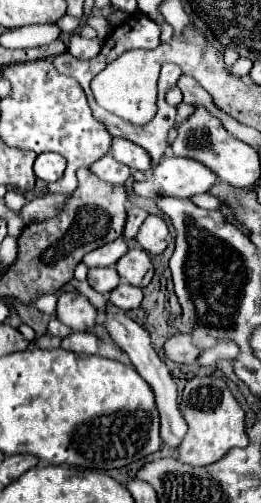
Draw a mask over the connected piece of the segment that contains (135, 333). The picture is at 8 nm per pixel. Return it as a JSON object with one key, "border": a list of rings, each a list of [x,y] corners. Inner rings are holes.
{"border":[[[107,307],[107,313],[105,313],[105,327],[107,331],[111,333],[111,339],[115,345],[119,345],[131,359],[131,365],[135,367],[135,371],[139,375],[143,375],[143,379],[149,383],[153,395],[155,395],[155,405],[157,405],[157,411],[159,411],[159,419],[161,419],[161,439],[171,445],[173,449],[177,449],[177,445],[181,443],[185,431],[187,431],[187,425],[183,421],[183,415],[179,411],[179,403],[177,403],[177,387],[169,375],[169,369],[165,365],[165,361],[157,355],[157,351],[151,347],[151,341],[149,341],[149,333],[137,325],[133,319],[129,319],[125,313],[113,313],[109,307]]]}

